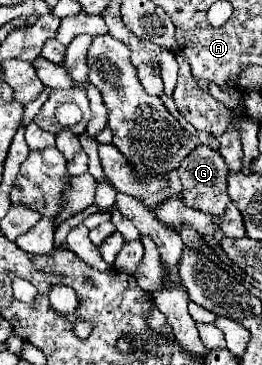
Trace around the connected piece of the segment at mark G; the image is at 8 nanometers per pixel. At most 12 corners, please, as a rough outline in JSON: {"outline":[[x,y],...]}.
{"outline":[[199,144],[181,164],[181,198],[221,218],[227,166]]}

